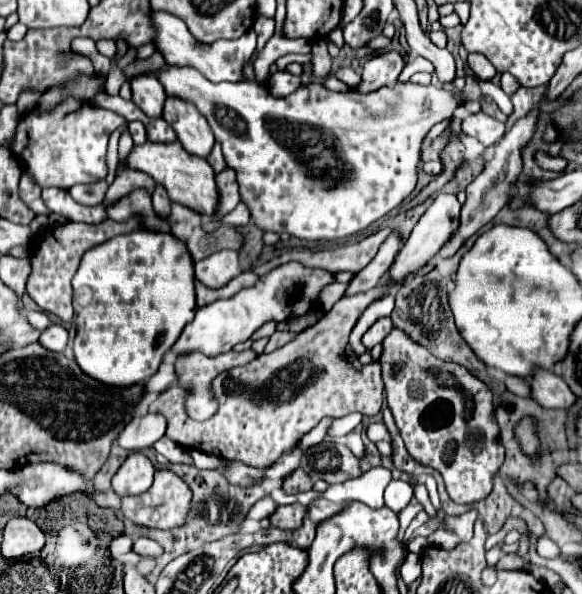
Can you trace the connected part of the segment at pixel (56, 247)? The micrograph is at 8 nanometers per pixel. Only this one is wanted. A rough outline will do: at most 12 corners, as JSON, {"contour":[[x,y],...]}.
{"contour":[[127,223],[49,227],[31,245],[27,295],[71,323],[71,279],[85,251]]}

